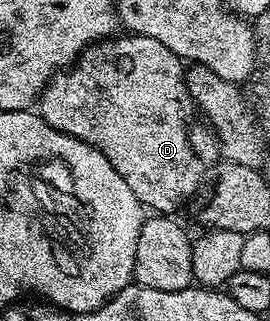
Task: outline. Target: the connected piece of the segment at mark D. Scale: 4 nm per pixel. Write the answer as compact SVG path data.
M122 33L117 37L111 37L90 44L90 46L74 60L71 66L59 71L58 74L47 83L41 95L38 96L36 111L37 114L41 115L45 123L52 125L52 129L56 129L65 135L76 137L80 141L84 141L89 147L95 147L97 151L104 153L104 157L108 157L112 169L116 169L116 173L120 177L124 177L124 181L128 181L128 189L132 189L132 193L136 193L136 197L142 202L143 208L150 210L151 207L151 212L154 213L174 213L174 210L176 210L181 203L188 202L189 199L197 193L198 186L201 185L202 178L206 175L206 167L212 166L211 168L213 168L220 159L220 144L215 138L214 132L203 126L199 116L196 114L195 103L190 98L187 72L184 68L182 69L182 67L184 67L183 60L179 59L176 53L172 53L164 45L160 45L160 41L156 41L147 35Z

